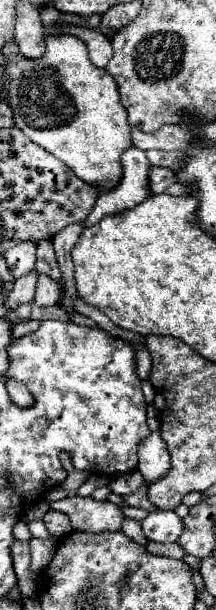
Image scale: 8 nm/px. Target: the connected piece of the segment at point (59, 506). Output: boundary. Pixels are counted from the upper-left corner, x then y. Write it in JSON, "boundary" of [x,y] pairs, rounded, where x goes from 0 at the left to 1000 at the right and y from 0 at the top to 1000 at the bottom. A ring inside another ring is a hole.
{"boundary":[[[301,815],[282,821],[227,825],[236,834],[319,844],[347,870],[569,870],[579,844],[514,821],[449,821],[421,815]]]}

